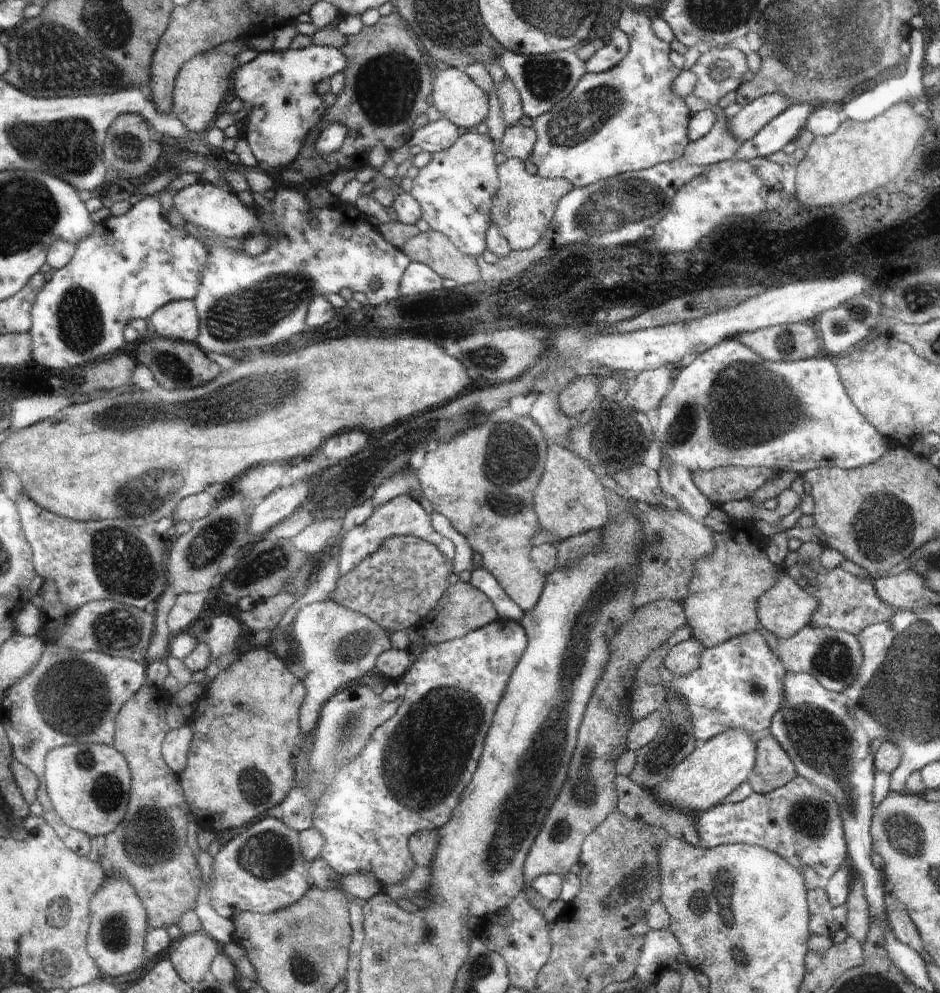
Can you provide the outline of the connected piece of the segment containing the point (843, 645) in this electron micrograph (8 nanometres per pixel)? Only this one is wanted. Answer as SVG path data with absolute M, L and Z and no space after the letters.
M808 623L792 638L772 638L776 644L775 654L787 668L787 672L806 672L819 679L829 691L842 692L846 690L856 678L860 666L864 666L864 654L860 650L860 642L853 634L848 634L833 628L812 626Z

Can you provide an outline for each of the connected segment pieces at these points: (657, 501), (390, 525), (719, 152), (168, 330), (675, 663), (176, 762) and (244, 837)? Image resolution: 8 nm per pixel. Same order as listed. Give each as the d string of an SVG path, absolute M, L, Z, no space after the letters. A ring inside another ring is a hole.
M642 464L632 466L628 470L617 471L611 475L620 484L618 493L624 498L637 500L640 504L662 508L667 503L666 496L658 484L658 473ZM660 493L663 494L663 497L656 496Z
M399 495L387 504L377 507L374 513L364 524L357 528L352 528L348 532L340 532L342 541L336 549L333 549L333 554L337 555L339 560L339 576L348 574L356 564L360 564L362 560L366 560L368 556L372 556L374 552L380 550L380 546L384 543L386 538L390 536L411 535L421 538L434 546L440 548L440 552L446 556L447 559L454 557L454 543L448 537L444 537L434 532L434 528L430 526L430 516L422 510L422 506L418 504L417 500L412 500L409 495Z
M719 112L714 128L702 138L692 141L684 149L682 162L690 166L709 166L728 159L734 160L738 147L742 144L728 128L728 113Z
M175 301L151 317L153 334L173 340L196 342L200 336L199 311L195 301Z
M694 637L684 640L672 648L663 657L661 665L668 668L676 678L690 674L700 664L700 654L706 650L704 644L700 644Z
M188 724L184 728L172 729L164 742L164 758L178 775L184 774L188 768L190 762L188 752L192 738L194 738L194 730Z
M264 817L253 822L244 832L233 838L227 845L222 846L216 855L214 866L214 884L212 884L212 900L214 908L226 916L235 919L244 912L260 914L276 914L294 906L312 886L308 882L309 865L304 860L303 848L300 847L299 833L290 830L280 818Z

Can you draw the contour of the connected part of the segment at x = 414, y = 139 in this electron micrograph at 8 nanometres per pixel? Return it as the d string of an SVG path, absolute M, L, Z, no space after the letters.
M442 116L413 132L409 145L417 145L420 150L429 152L432 155L450 148L459 135L460 129L452 124L448 118Z

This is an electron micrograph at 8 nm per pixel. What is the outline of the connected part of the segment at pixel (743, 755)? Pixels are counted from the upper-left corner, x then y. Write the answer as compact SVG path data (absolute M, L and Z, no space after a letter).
M738 728L716 734L702 746L695 747L690 756L677 764L670 778L654 790L655 795L666 806L672 806L684 814L697 817L708 812L712 807L726 802L731 793L747 782L755 768L756 743L753 736L748 736Z

